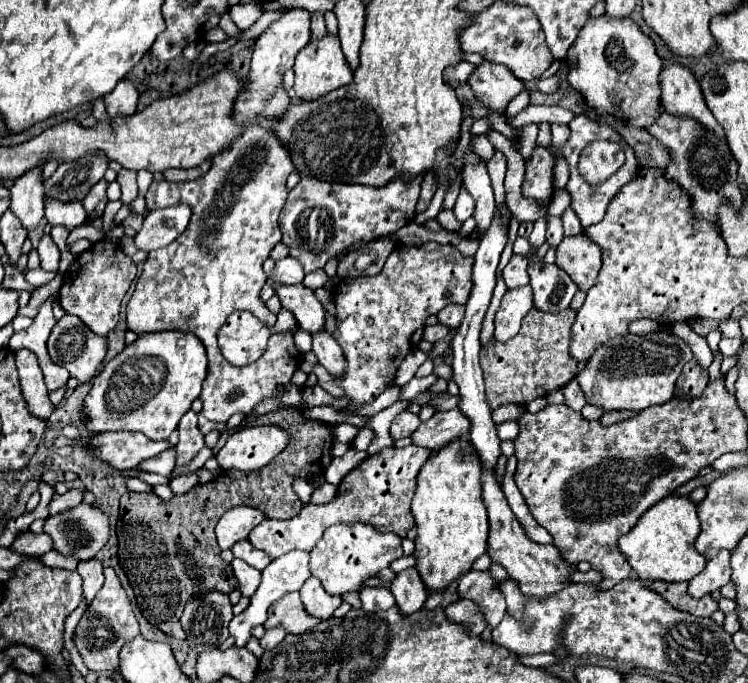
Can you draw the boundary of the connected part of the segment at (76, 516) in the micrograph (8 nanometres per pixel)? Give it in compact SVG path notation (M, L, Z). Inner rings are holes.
M79 504L67 512L61 512L57 516L51 516L45 520L45 532L53 538L53 548L61 554L75 552L79 560L93 558L101 546L109 540L109 518L91 504Z

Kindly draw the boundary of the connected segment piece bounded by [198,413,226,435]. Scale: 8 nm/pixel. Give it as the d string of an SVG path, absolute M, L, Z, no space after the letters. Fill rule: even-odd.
M198 413L198 424L201 432L205 435L213 430L218 430L219 432L226 431L226 424L217 424L208 421L201 413Z

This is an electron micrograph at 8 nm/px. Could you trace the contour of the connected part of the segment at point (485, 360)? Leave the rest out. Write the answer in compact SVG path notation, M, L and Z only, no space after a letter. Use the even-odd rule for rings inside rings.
M567 308L559 314L543 314L541 310L529 310L523 318L519 334L503 346L485 346L481 350L481 368L487 386L487 404L497 408L499 404L519 404L547 396L549 392L565 386L577 374L577 362L569 354L571 346L571 326L575 320L575 310Z

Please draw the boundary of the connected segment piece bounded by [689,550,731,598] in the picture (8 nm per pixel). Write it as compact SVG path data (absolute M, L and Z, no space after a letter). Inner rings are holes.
M719 550L715 558L711 558L705 566L703 572L699 572L691 582L689 582L689 594L693 598L701 598L705 594L711 594L713 590L723 588L731 580L731 566L729 566L729 552Z

